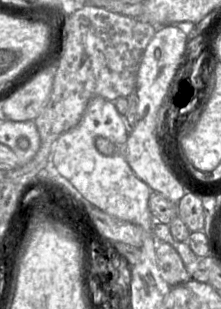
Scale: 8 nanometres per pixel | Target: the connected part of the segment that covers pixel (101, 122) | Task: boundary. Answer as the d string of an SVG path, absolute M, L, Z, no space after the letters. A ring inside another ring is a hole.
M94 96L89 100L78 124L61 134L52 143L52 162L57 172L66 178L91 204L111 216L142 227L144 231L152 231L154 222L156 222L149 209L149 198L152 190L135 175L126 160L128 136L129 127L124 120L124 116L117 111L114 102L101 96ZM97 137L110 140L116 146L116 153L113 155L100 153L95 146Z

